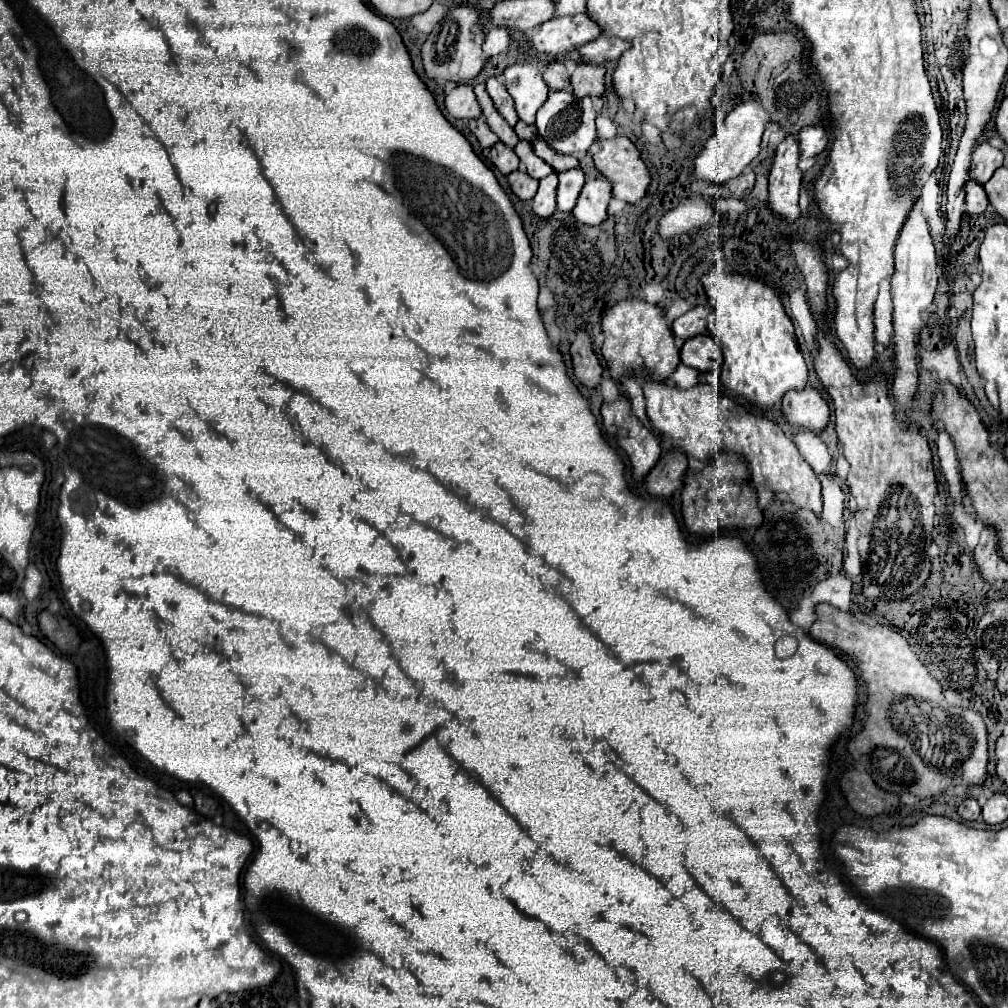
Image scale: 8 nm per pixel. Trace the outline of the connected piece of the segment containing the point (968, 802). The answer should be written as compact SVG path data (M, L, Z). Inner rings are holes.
M967 797L967 799L957 807L957 813L959 813L963 819L973 821L973 819L977 819L977 817L981 815L981 805L977 803L977 799Z

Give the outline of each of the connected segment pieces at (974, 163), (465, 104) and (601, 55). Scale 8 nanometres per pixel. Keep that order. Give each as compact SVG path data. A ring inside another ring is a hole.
M981 143L973 149L969 177L983 185L993 175L993 171L1001 165L1003 165L1003 153L995 147L991 147L989 143Z
M457 85L445 97L445 107L447 107L449 115L453 115L455 119L469 121L469 119L481 117L481 107L477 103L477 97L475 97L471 85Z
M601 35L599 39L593 39L583 47L579 47L577 55L585 63L603 63L603 61L619 59L619 53L623 53L623 49L627 49L625 41Z

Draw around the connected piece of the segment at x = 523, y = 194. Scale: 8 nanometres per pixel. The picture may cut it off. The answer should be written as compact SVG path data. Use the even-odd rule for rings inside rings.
M515 171L515 173L511 173L511 175L507 177L507 181L509 181L511 191L513 191L521 201L529 201L529 199L533 199L535 193L537 193L537 183L539 183L539 181L527 177L527 173Z

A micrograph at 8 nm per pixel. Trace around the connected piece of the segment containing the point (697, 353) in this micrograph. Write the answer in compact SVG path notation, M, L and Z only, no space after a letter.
M697 335L685 341L681 347L681 363L701 373L707 373L715 361L719 361L719 349L709 335Z

